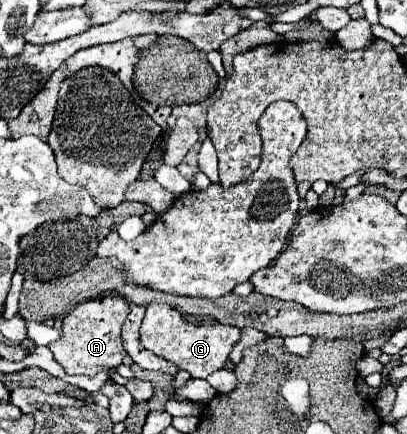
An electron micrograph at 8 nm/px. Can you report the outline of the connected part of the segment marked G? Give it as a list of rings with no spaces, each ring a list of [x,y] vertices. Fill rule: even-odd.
[[[153,304],[153,306],[147,306],[147,312],[141,324],[141,346],[173,362],[181,370],[187,370],[193,378],[207,378],[211,372],[223,368],[233,344],[239,340],[239,334],[241,330],[237,326],[189,324],[181,318],[181,314],[175,308],[167,304]]]

